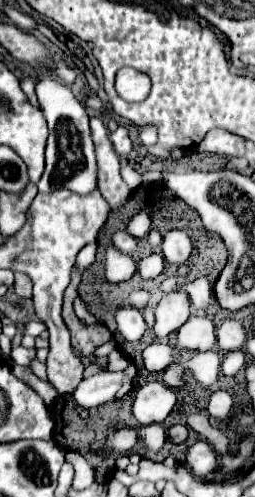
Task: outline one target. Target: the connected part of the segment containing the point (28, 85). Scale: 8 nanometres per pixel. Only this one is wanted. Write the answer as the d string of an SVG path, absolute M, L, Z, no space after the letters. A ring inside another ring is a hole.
M23 75L23 77L20 79L20 84L23 92L25 92L29 98L30 103L40 109L40 105L38 103L36 94L35 94L35 86L33 79L30 76Z

